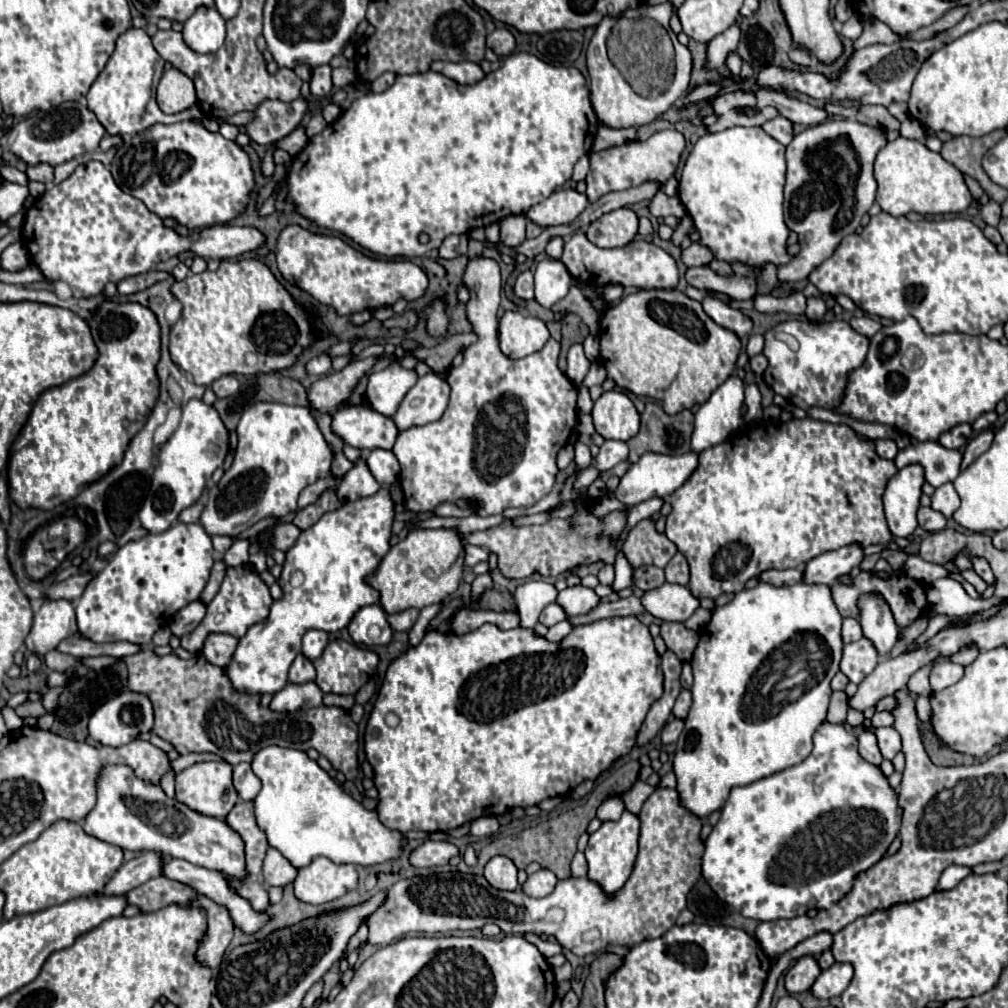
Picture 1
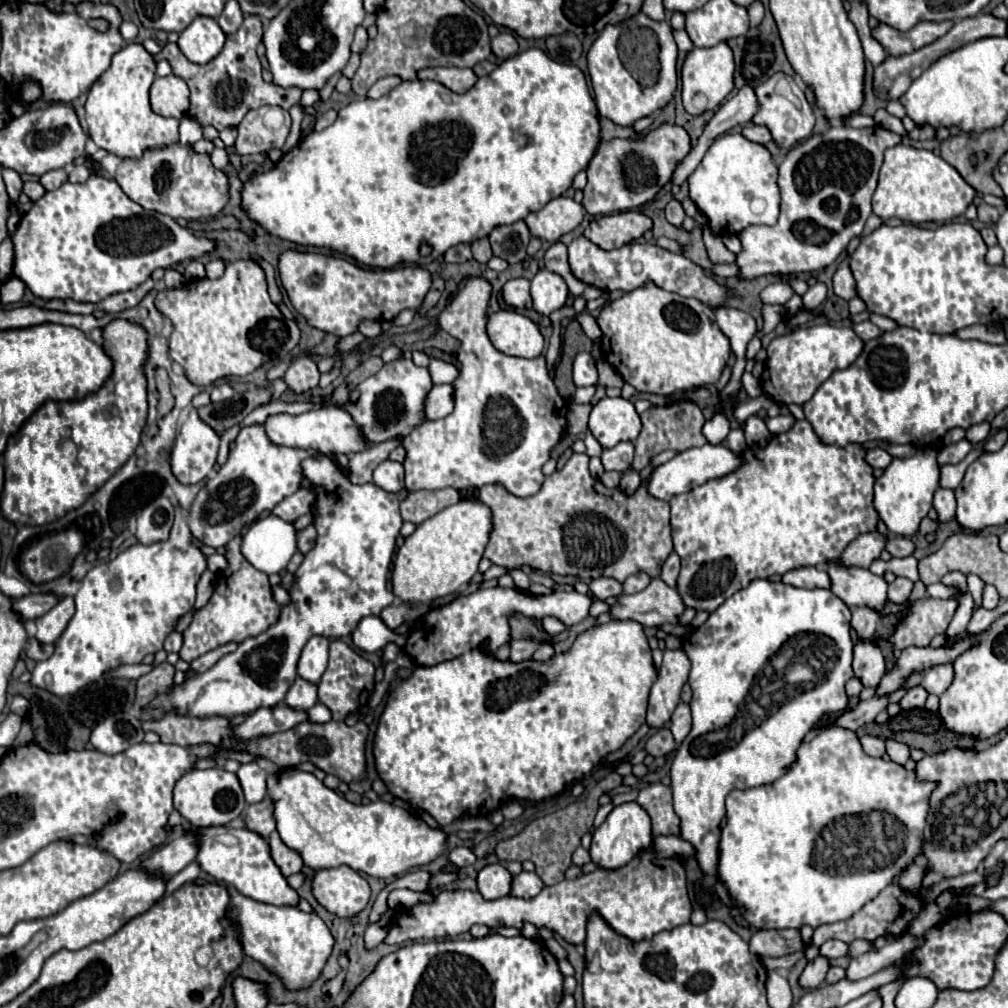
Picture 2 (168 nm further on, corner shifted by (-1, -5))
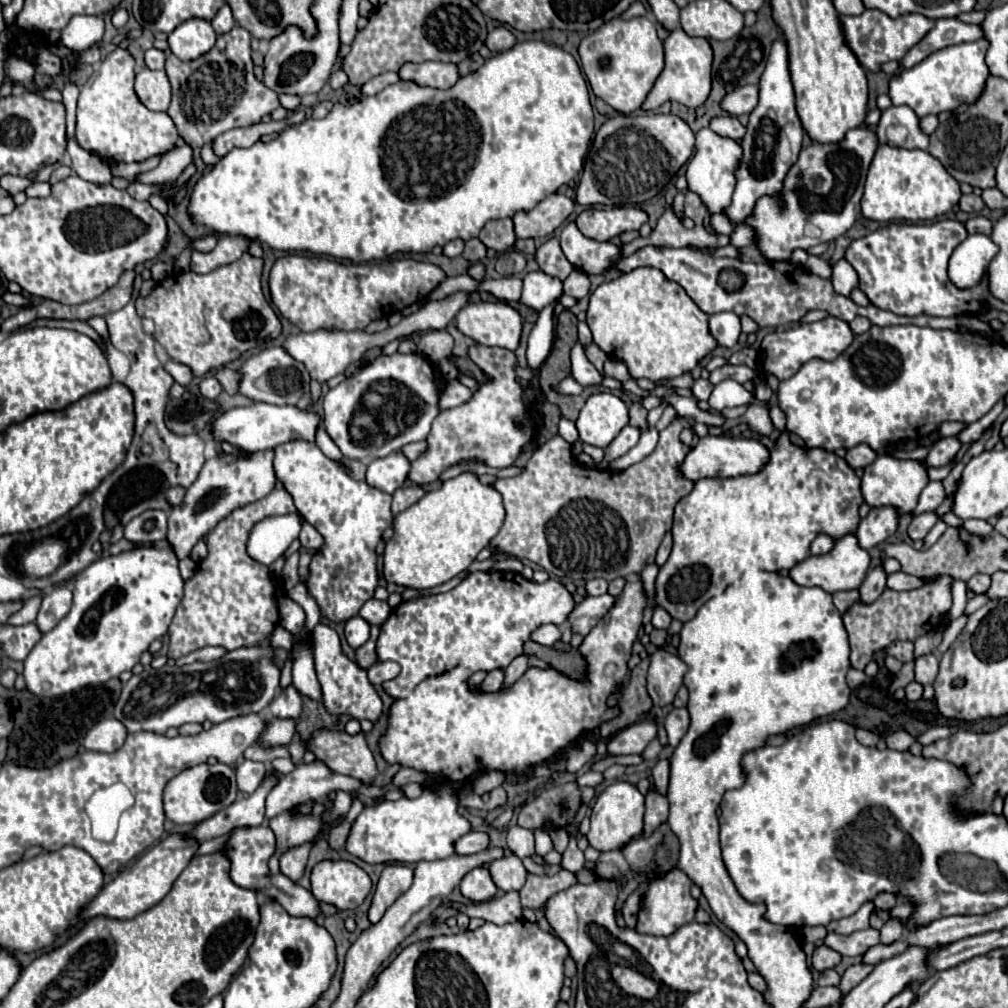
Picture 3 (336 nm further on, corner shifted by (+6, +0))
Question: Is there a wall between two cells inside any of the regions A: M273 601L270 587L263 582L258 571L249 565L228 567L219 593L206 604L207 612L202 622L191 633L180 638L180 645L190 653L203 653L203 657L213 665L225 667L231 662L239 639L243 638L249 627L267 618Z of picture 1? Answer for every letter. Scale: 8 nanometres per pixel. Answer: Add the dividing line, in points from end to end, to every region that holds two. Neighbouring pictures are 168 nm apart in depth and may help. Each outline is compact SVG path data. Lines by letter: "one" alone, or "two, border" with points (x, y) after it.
A: two, border (238, 639), (228, 633), (211, 632), (204, 639), (201, 652)

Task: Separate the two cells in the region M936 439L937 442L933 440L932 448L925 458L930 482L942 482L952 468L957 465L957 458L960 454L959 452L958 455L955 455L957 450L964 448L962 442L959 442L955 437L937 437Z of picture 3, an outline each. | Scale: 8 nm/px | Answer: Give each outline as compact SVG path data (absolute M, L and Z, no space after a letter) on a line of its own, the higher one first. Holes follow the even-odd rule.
M937 437L937 442L933 440L932 448L929 451L925 462L927 467L944 467L953 459L957 460L960 452L957 454L959 448L963 450L962 442L959 442L955 437Z
M953 459L947 466L940 466L940 467L929 467L927 468L929 481L941 481L944 480L949 473L951 472L952 468L957 465L957 460Z

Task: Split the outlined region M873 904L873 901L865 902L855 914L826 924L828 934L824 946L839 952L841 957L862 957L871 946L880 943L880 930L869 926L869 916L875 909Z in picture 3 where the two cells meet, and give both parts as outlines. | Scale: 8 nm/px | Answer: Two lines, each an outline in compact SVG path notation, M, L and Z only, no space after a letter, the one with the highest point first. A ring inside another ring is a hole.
M873 901L865 902L855 914L840 918L838 921L833 920L829 922L829 924L826 924L826 930L841 935L848 935L853 932L858 932L858 930L866 930L870 927L869 916L871 916L871 913L874 912L875 909L873 904Z
M867 928L866 930L858 930L848 935L841 935L835 932L828 932L823 940L824 946L828 946L831 950L839 952L841 957L862 957L871 946L880 943L880 930L875 928Z

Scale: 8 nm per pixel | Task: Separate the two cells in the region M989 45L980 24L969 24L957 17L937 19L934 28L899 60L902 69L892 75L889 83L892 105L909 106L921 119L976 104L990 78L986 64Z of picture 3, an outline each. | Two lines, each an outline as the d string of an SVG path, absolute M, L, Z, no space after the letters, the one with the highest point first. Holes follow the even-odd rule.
M957 17L937 19L934 28L929 30L918 44L909 49L899 63L902 69L913 68L941 48L963 42L974 42L982 37L984 30L980 24L969 24Z
M984 37L974 42L954 44L930 54L925 61L919 62L913 68L901 69L896 75L892 75L889 83L888 96L891 97L892 105L909 106L921 119L922 116L954 112L963 106L976 104L990 78L986 64L989 45Z

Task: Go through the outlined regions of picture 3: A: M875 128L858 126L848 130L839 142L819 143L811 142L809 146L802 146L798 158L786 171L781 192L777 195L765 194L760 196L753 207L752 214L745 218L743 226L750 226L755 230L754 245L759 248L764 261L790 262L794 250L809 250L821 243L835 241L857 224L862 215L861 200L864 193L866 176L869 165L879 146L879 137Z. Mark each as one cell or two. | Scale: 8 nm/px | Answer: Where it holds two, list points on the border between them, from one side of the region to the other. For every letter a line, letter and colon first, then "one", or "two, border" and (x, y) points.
A: one

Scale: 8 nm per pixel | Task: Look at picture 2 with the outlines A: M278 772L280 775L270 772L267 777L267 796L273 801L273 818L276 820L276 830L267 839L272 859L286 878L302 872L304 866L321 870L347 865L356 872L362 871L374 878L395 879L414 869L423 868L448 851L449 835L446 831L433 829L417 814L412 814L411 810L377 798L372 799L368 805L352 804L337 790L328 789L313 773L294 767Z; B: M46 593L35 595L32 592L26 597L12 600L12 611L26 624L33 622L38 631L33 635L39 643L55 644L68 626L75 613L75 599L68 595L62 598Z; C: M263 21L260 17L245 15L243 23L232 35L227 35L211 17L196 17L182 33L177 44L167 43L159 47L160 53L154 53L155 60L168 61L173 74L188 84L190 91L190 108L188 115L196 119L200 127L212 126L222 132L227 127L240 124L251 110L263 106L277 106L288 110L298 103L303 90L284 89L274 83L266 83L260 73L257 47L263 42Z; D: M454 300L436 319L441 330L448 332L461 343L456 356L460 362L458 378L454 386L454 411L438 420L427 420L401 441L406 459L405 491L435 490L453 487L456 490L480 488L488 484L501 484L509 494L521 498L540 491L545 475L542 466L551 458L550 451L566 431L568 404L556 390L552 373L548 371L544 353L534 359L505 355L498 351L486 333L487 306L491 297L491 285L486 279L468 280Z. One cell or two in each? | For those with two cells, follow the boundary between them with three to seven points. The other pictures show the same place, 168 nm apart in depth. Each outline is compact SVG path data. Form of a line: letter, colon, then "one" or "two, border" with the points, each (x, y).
A: two, border (276, 829), (281, 840), (299, 854), (304, 865)
B: two, border (60, 600), (46, 612), (33, 622)
C: two, border (226, 36), (219, 53), (209, 61), (201, 64), (190, 61), (179, 50), (177, 44)
D: one

